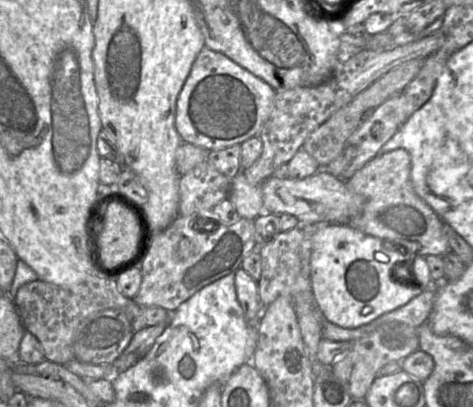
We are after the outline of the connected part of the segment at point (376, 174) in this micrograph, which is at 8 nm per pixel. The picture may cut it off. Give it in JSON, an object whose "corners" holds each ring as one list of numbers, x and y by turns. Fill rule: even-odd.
{"corners":[[402,148,379,154,369,160,348,179,346,184,364,197,364,206,351,226,388,244,404,249,411,255,444,256,451,251,443,221,415,192,411,181,411,158]]}

